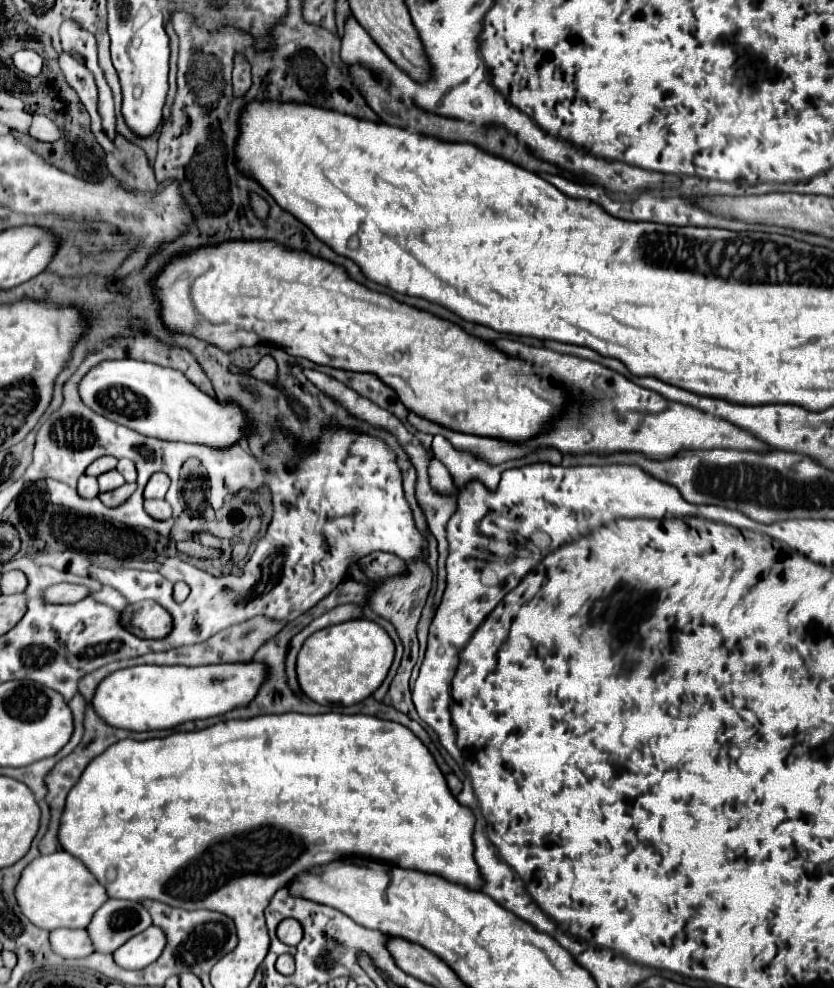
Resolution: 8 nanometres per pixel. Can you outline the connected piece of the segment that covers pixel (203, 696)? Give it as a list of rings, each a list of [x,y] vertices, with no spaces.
[[[263,662],[211,664],[211,666],[133,666],[103,678],[93,694],[95,714],[113,728],[131,732],[167,730],[189,720],[203,720],[249,706],[269,678]]]

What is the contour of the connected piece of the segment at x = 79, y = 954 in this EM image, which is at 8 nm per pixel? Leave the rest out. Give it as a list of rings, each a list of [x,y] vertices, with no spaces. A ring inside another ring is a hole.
[[[59,928],[49,934],[51,950],[63,958],[83,958],[93,952],[93,944],[87,930],[67,930]]]

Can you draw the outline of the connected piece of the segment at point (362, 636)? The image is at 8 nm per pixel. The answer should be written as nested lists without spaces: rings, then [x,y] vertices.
[[[365,618],[327,626],[309,636],[297,656],[297,678],[301,690],[317,704],[343,704],[351,706],[369,698],[381,682],[395,658],[395,644],[389,634]]]

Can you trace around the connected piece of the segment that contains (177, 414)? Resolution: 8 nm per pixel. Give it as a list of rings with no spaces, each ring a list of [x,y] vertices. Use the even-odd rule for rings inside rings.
[[[133,358],[103,360],[93,366],[79,382],[79,396],[93,412],[135,432],[161,440],[197,442],[225,448],[237,442],[245,434],[247,426],[243,412],[235,404],[213,400],[173,368]]]

